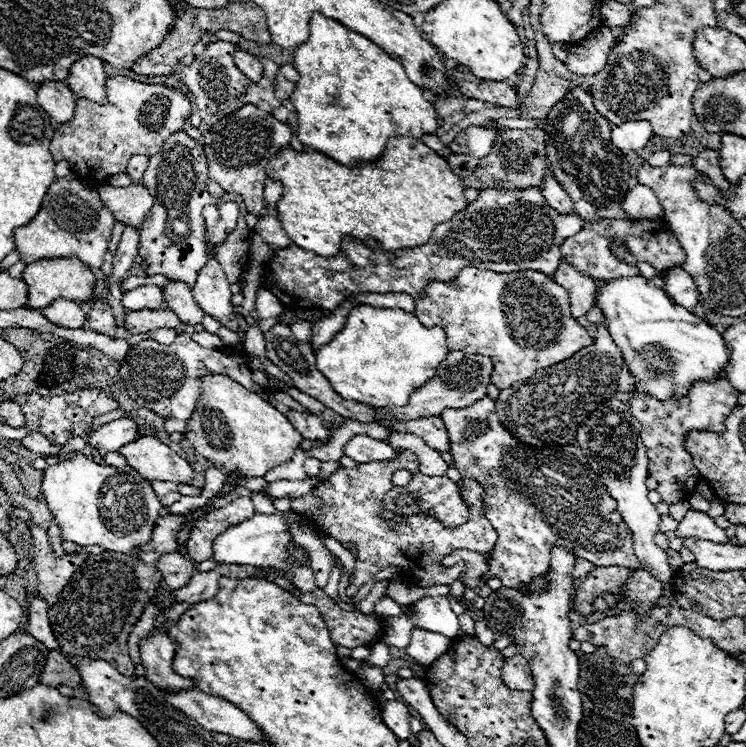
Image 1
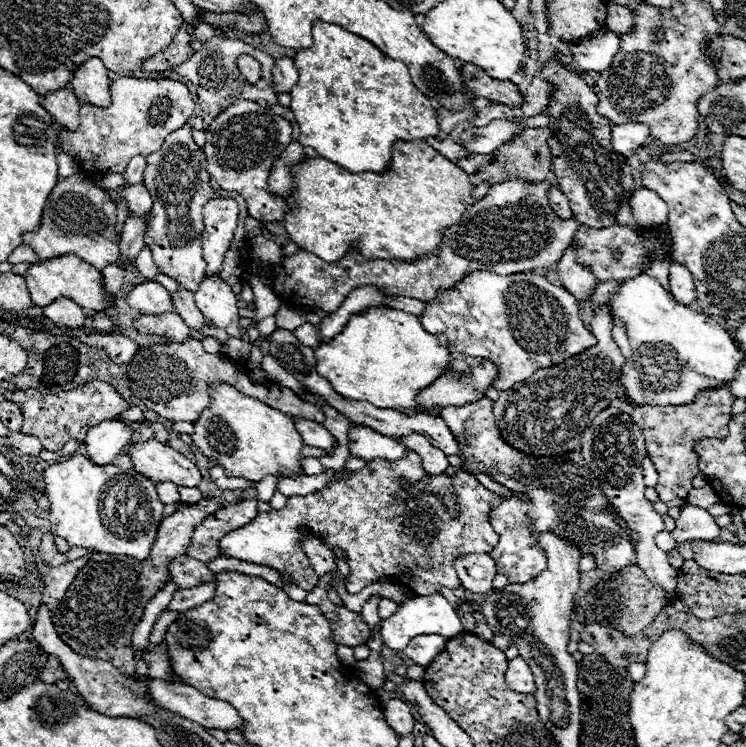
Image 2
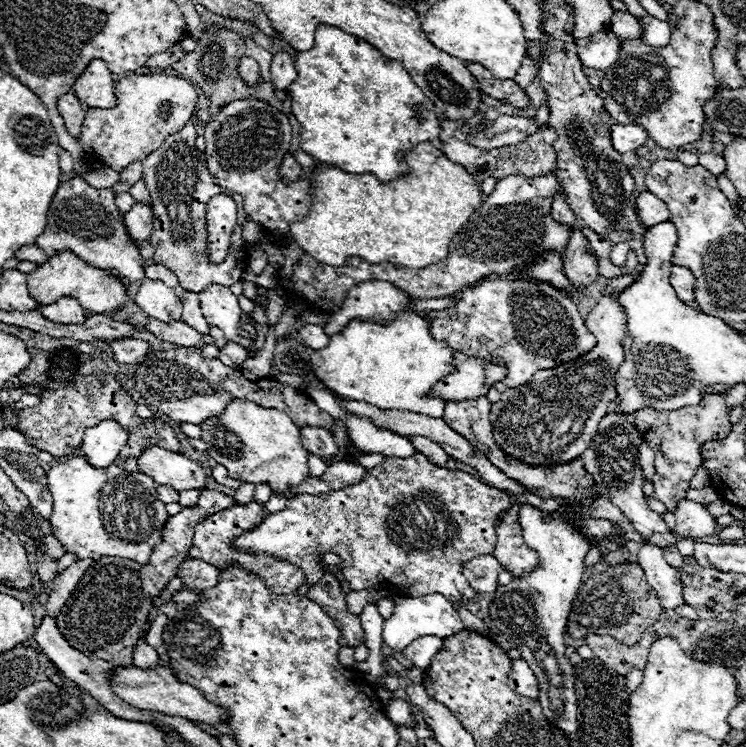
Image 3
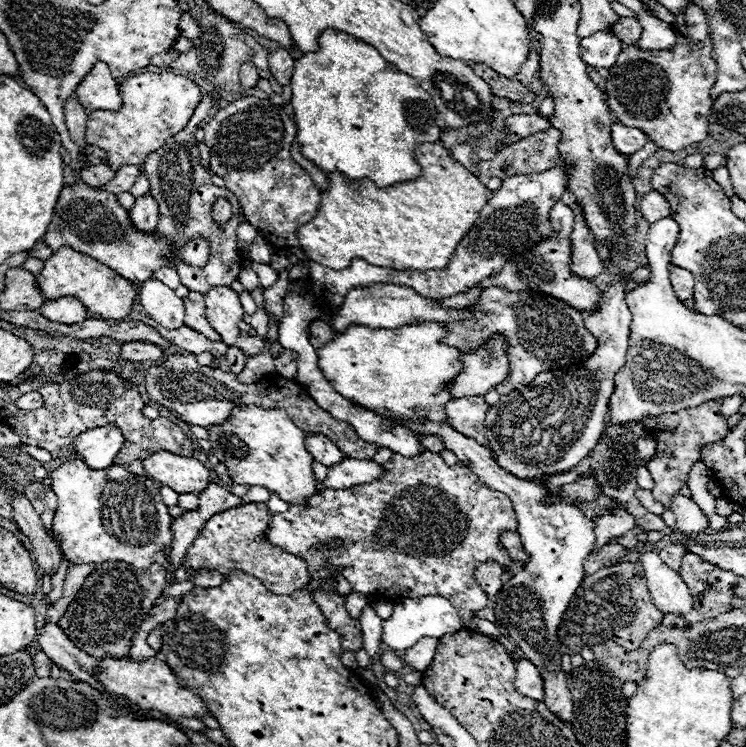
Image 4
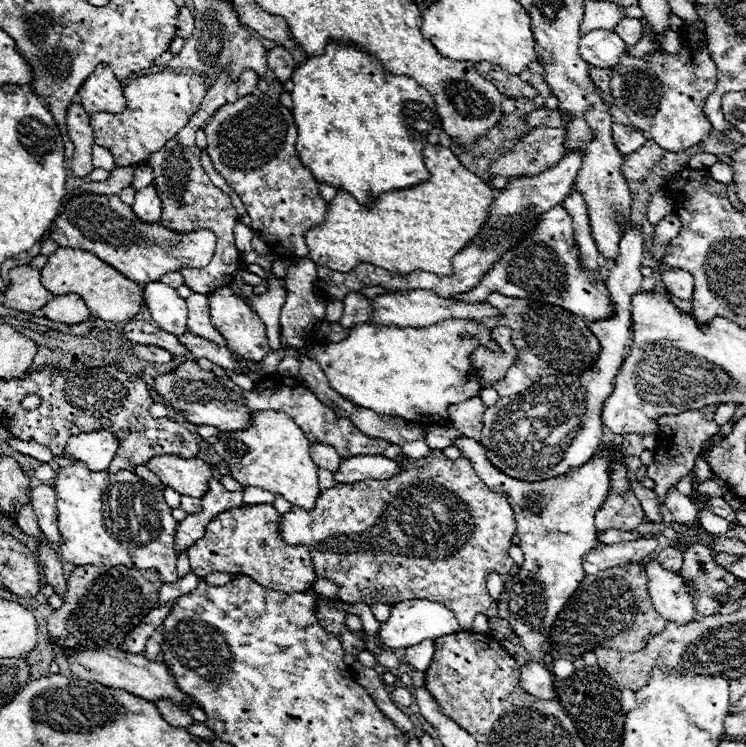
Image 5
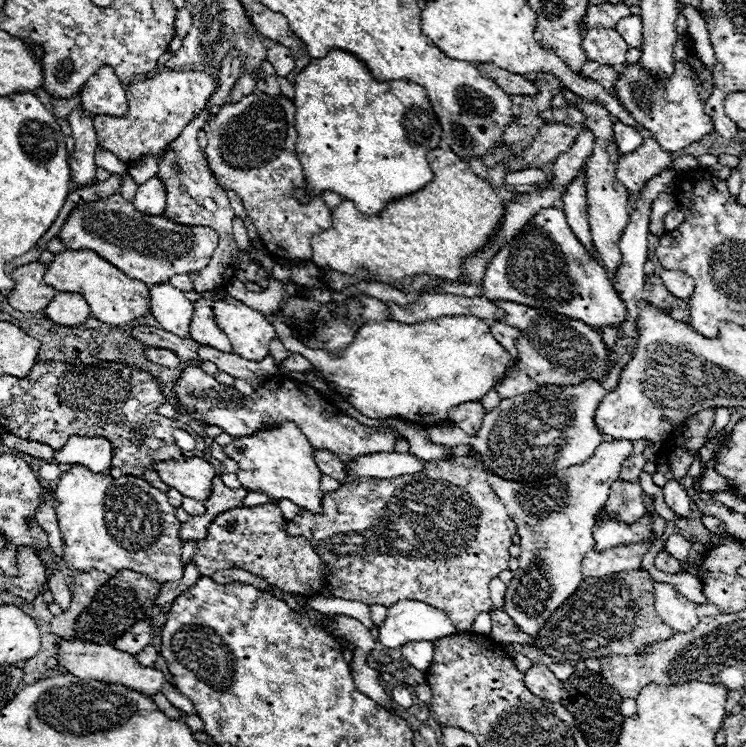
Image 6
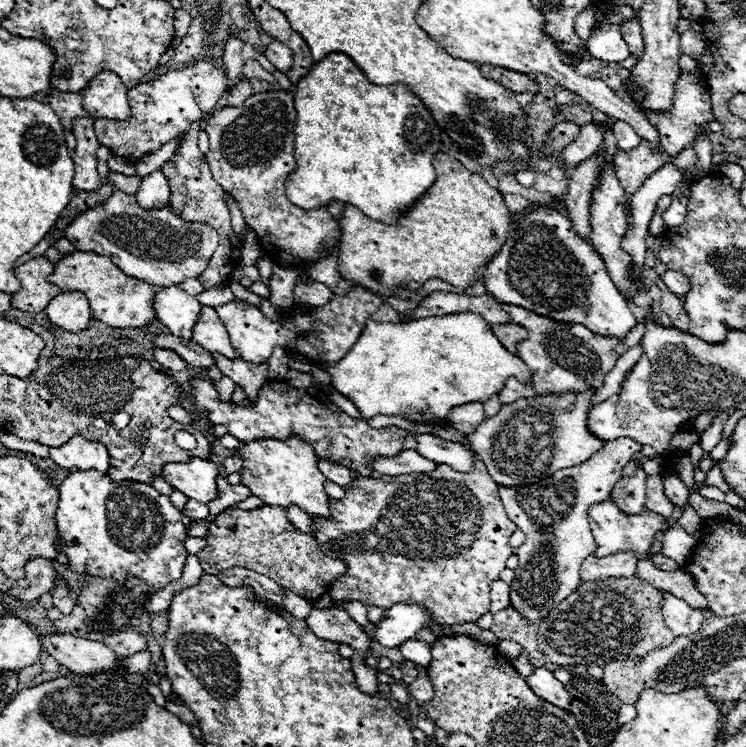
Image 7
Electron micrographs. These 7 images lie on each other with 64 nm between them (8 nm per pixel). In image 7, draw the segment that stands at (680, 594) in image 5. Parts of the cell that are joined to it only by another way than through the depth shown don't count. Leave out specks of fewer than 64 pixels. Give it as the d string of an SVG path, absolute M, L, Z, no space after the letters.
M664 594L662 600L662 614L664 614L664 622L668 624L668 628L676 634L676 636L692 636L698 634L704 622L704 616L700 610L684 604L680 598L672 596L672 594Z

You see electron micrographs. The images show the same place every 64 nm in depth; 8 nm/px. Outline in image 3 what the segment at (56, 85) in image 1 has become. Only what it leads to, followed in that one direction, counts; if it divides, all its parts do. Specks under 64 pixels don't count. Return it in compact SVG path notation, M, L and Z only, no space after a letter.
M70 92L70 94L64 94L60 98L60 114L64 118L64 124L68 128L68 132L78 138L80 132L82 132L82 122L84 122L84 106L82 102Z

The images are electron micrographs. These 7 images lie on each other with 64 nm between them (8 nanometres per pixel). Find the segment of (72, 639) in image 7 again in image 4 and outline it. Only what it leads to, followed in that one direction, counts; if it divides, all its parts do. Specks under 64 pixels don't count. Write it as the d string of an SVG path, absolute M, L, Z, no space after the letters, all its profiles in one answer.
M102 656L100 658L100 670L94 674L98 678L100 684L106 686L106 690L114 692L114 694L122 694L126 700L138 704L140 708L148 708L148 710L158 710L164 712L168 716L204 716L208 714L206 704L200 700L200 696L196 696L192 690L180 688L176 684L176 676L172 674L172 670L162 662L162 660L144 660L144 662L136 662L132 658L114 658L114 656Z

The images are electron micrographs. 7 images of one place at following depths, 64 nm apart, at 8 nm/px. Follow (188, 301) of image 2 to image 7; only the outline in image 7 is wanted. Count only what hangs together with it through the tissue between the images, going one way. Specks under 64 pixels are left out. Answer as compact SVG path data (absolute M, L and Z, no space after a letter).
M210 306L202 308L202 314L200 314L200 318L194 326L192 340L208 352L220 352L222 356L228 356L230 360L238 358L238 354L234 352L234 346L228 338L228 332L226 332L224 324L220 322L216 310L210 308Z

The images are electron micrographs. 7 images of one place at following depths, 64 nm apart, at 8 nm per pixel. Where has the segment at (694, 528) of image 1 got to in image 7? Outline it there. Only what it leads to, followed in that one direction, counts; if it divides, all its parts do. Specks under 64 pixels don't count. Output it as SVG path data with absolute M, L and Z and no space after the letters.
M670 474L664 478L664 490L666 490L666 496L676 504L676 506L682 506L686 500L688 500L688 488L686 484L676 476L676 474Z

